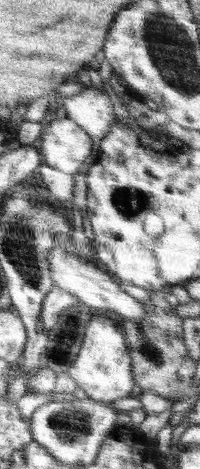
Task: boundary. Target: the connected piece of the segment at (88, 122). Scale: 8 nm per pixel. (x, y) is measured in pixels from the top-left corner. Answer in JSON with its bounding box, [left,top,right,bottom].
[61,87,115,139]

